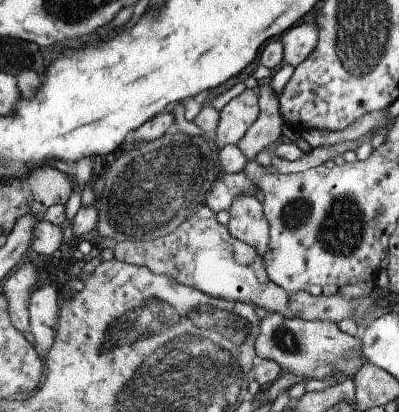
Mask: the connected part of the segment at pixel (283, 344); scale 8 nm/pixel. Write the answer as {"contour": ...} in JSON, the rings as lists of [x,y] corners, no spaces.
{"contour":[[[268,313],[260,321],[260,333],[256,337],[254,349],[258,349],[260,361],[276,361],[282,367],[284,375],[294,375],[298,379],[318,379],[324,381],[330,377],[332,381],[344,383],[352,381],[354,375],[366,365],[364,355],[360,353],[360,339],[346,335],[334,323],[320,321],[302,321],[288,319],[278,313]]]}

